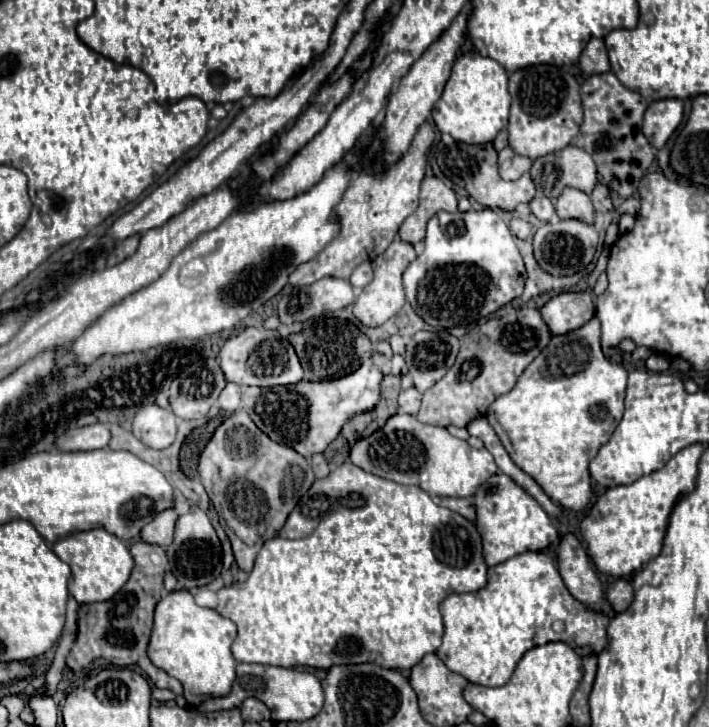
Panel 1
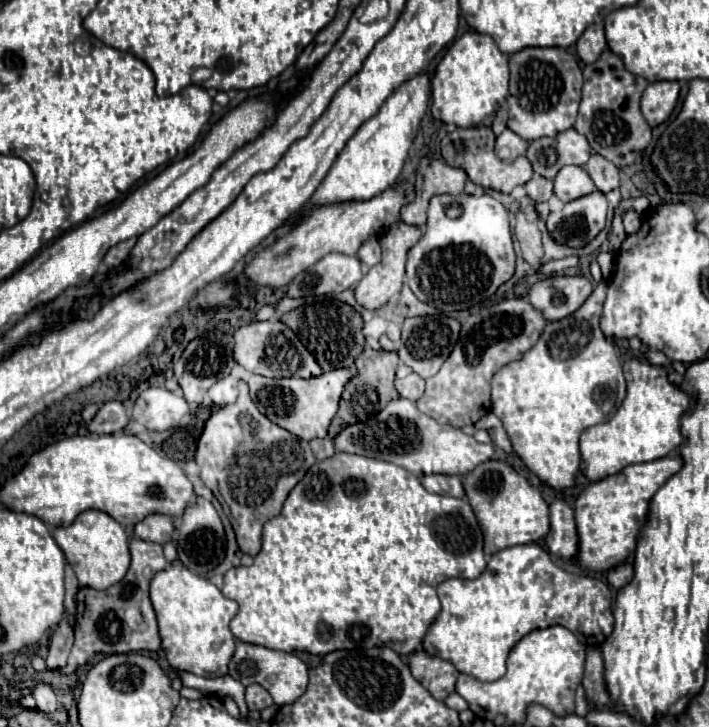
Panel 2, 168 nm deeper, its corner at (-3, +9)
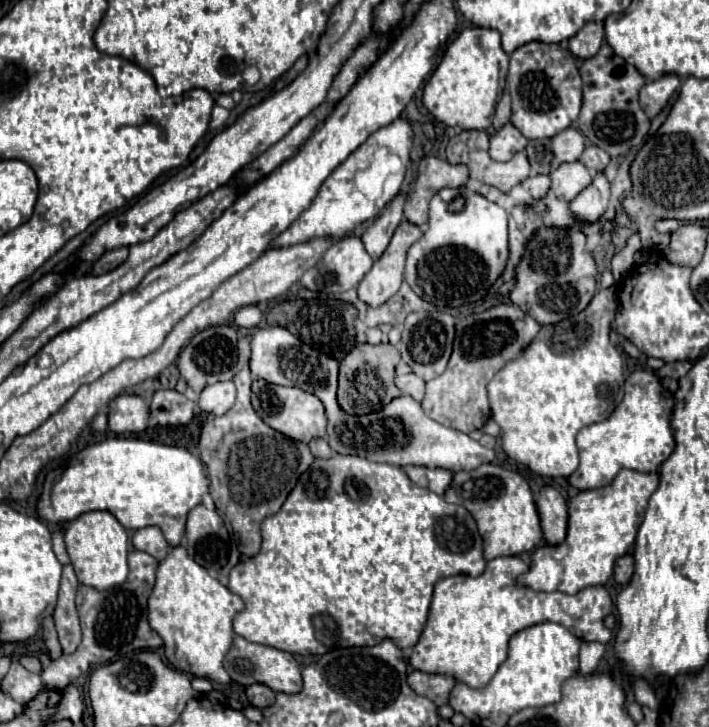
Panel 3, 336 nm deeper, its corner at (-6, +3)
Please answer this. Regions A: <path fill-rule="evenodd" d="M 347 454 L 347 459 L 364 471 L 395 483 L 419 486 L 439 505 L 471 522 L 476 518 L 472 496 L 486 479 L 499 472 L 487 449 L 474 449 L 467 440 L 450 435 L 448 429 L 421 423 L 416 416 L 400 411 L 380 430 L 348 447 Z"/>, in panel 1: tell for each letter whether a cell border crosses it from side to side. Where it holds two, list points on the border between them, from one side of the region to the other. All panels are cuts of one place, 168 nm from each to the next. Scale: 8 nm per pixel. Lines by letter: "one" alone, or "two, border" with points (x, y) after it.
A: two, border (471, 497), (441, 496), (436, 500)

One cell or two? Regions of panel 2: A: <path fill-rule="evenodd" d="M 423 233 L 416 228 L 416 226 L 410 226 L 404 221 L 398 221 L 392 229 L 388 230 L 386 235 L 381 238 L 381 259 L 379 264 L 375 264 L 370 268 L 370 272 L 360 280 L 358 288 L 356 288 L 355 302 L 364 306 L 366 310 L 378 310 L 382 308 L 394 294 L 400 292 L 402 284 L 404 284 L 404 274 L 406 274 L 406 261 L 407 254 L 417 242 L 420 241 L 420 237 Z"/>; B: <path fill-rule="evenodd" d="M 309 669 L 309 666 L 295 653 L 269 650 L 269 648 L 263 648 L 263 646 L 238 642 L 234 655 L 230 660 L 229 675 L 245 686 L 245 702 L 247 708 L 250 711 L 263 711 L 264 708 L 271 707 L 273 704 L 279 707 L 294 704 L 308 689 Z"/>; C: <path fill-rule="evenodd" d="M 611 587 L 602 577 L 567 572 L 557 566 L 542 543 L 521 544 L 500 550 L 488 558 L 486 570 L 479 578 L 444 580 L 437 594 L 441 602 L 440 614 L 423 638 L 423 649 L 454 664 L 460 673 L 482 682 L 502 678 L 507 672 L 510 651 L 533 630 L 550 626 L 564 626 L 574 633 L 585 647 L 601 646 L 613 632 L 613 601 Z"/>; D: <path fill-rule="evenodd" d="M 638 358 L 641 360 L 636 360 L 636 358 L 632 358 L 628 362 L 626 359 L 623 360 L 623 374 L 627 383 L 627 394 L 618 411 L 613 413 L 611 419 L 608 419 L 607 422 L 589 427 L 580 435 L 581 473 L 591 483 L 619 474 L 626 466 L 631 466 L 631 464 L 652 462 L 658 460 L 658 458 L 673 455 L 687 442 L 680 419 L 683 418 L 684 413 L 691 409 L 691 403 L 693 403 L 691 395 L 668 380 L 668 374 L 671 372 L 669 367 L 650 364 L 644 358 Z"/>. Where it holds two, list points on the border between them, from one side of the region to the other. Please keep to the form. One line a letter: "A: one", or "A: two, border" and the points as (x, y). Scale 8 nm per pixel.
A: one
B: two, border (245, 687), (254, 682), (259, 683), (269, 693), (275, 703)
C: one
D: one

